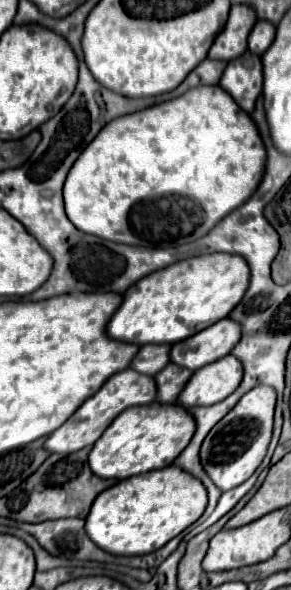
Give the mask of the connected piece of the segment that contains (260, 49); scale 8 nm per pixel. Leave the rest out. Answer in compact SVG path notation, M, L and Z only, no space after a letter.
M259 20L249 34L249 50L261 56L271 46L273 38L275 38L275 24L267 24L267 20Z

